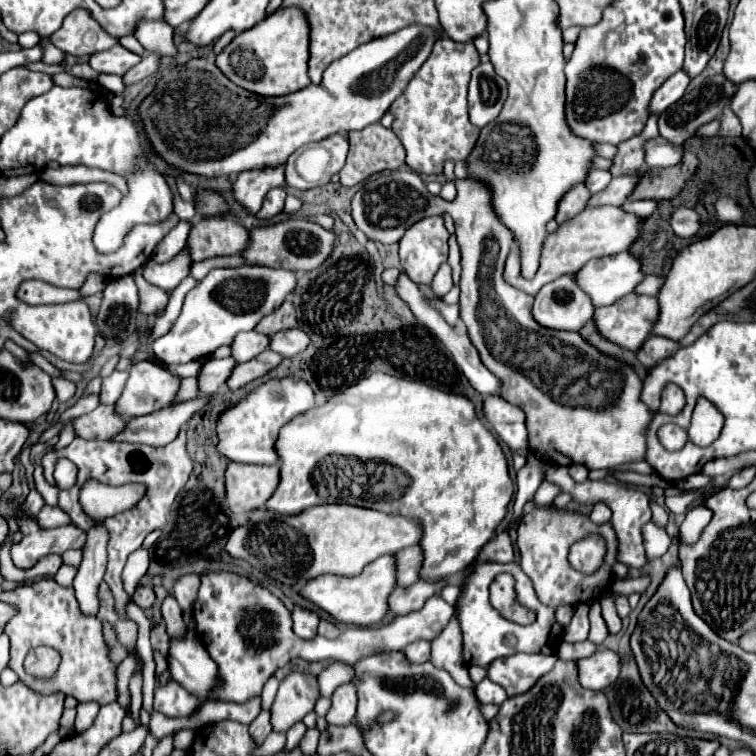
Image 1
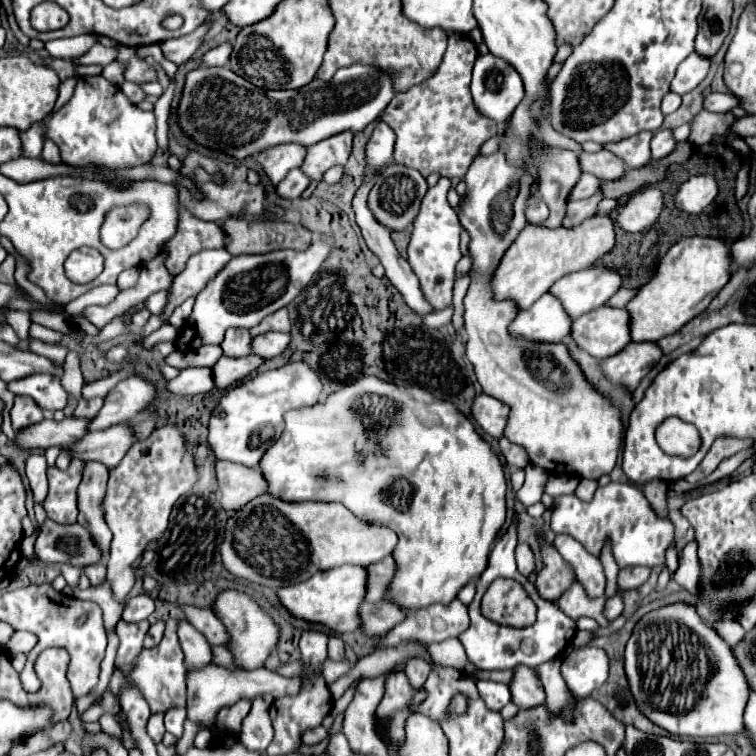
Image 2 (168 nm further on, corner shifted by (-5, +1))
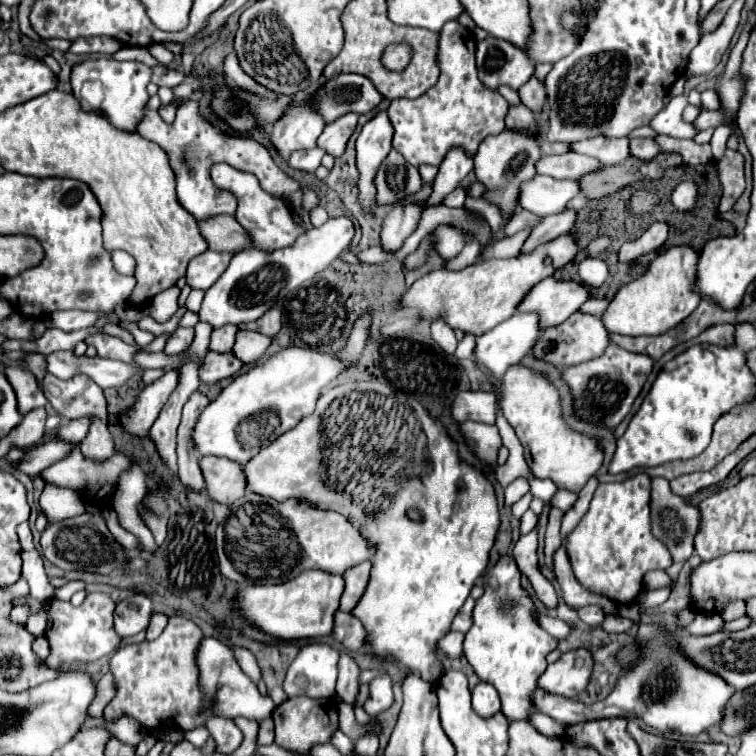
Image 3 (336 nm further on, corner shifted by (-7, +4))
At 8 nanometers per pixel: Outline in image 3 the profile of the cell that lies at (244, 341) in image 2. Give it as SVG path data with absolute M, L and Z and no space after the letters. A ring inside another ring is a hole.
M226 324L222 328L212 330L210 334L210 350L214 352L230 352L234 346L234 336L236 336L238 328L234 324Z

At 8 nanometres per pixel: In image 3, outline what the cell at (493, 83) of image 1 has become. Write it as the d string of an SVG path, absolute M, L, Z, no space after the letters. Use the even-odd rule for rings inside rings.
M486 36L478 42L476 66L480 80L492 90L500 84L508 84L518 90L534 74L534 62L524 50L494 36Z

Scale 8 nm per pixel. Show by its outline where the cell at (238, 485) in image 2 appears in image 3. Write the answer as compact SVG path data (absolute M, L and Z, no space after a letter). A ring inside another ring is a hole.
M202 456L200 470L206 480L206 492L214 502L230 506L246 494L246 480L240 464L228 458Z

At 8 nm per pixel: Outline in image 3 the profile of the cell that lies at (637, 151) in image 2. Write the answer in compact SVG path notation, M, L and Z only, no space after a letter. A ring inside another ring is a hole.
M594 136L594 138L590 138L590 140L582 140L582 142L570 144L570 150L578 152L578 154L594 156L594 158L596 158L600 164L604 164L604 166L618 164L618 162L626 160L626 156L630 156L628 138Z

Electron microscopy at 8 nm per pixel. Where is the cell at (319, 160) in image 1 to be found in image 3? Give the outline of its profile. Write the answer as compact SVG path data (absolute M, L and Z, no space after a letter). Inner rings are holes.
M348 112L348 116L340 116L338 120L330 122L324 128L322 136L318 138L318 146L324 148L334 158L340 156L346 148L346 142L350 138L350 134L356 128L356 122L358 122L358 114L354 114L354 112Z

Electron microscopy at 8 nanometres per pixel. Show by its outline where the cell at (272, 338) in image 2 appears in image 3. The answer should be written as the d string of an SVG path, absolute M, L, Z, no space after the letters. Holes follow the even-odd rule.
M238 330L232 354L242 360L244 364L254 364L264 350L270 346L270 338L260 334L260 332L252 332L252 330Z

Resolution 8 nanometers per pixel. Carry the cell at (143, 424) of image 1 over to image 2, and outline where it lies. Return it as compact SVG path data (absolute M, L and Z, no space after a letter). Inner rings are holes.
M132 423L112 425L102 431L90 431L78 443L70 445L72 457L86 461L100 461L106 467L116 467L126 451L136 443L136 429Z

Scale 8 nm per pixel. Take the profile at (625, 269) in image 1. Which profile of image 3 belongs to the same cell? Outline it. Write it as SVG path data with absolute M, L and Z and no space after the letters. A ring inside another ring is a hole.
M546 278L530 288L530 292L518 304L518 312L536 312L542 328L548 328L566 320L588 298L588 290L578 282Z

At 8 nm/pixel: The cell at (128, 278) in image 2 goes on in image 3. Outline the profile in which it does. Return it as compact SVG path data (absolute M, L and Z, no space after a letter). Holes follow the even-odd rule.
M122 250L112 252L112 264L120 274L126 274L126 276L134 274L134 258L130 258L130 254L126 254Z

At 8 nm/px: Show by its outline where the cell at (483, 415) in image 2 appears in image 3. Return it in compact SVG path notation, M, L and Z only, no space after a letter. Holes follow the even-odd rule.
M460 392L450 402L450 414L458 422L484 422L494 424L496 420L496 394L494 392Z

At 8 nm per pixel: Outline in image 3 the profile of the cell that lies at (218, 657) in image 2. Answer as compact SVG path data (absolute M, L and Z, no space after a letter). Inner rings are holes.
M266 718L260 722L258 744L272 744L272 742L274 742L274 722L272 722L272 718Z

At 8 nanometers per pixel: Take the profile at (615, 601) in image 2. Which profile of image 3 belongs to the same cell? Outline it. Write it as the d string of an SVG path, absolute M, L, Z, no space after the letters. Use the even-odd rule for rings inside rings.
M598 606L580 608L580 610L578 610L578 616L580 616L580 620L582 620L584 624L588 624L588 626L600 626L600 624L604 622L604 612L602 612L602 608L598 608Z

